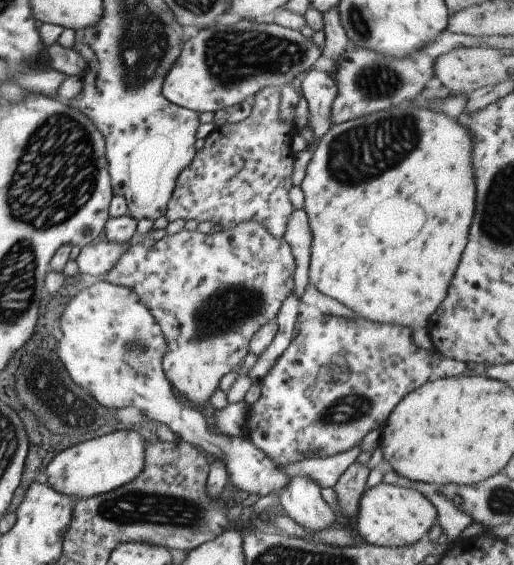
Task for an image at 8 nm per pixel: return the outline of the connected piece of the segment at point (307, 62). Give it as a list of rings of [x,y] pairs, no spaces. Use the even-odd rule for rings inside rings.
[[[240,20],[231,25],[215,25],[199,31],[195,37],[182,45],[177,63],[167,73],[163,81],[163,95],[171,103],[181,108],[187,108],[198,114],[204,111],[217,111],[229,105],[243,103],[253,97],[263,87],[281,89],[291,84],[295,77],[302,77],[313,63],[321,57],[321,51],[310,38],[305,37],[300,30],[289,29],[279,24],[257,24],[251,20]]]

